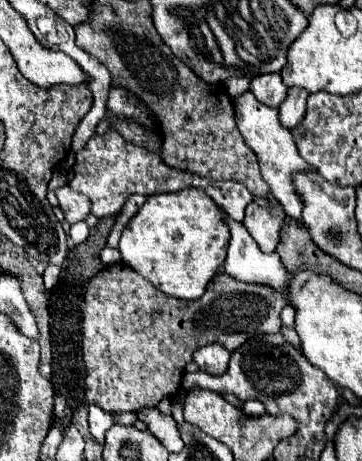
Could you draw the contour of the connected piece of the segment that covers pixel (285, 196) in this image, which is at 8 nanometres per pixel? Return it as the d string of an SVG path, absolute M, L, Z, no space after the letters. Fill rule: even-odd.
M245 92L243 96L235 98L235 120L237 120L237 128L243 134L247 146L257 154L259 158L259 166L261 166L261 176L263 180L269 184L271 194L277 198L277 202L283 206L285 214L299 220L301 212L303 212L303 200L301 196L295 192L295 182L293 176L299 172L313 172L315 168L311 168L297 152L295 140L291 136L291 132L287 128L283 128L279 124L279 114L275 108L269 108L265 104L261 104L251 92Z

